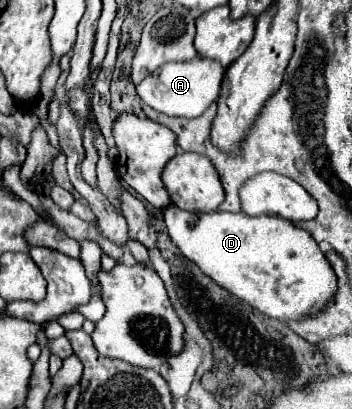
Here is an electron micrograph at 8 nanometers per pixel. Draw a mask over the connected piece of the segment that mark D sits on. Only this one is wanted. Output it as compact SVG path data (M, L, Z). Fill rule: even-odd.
M176 206L162 210L172 242L206 276L258 312L282 322L322 310L336 294L336 274L314 238L278 216L246 216L242 212L192 214Z

